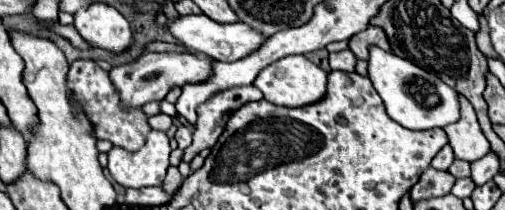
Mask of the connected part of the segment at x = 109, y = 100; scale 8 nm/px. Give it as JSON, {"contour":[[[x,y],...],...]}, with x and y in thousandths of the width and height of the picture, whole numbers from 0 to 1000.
{"contour":[[[156,281],[141,300],[133,386],[137,424],[145,433],[145,471],[152,471],[164,500],[168,548],[180,567],[192,662],[216,662],[224,690],[244,700],[251,719],[271,719],[283,690],[291,633],[299,624],[299,605],[291,595],[291,557],[283,548],[279,519],[244,519],[236,500],[236,462],[220,405],[212,338],[204,338],[180,281]]]}

